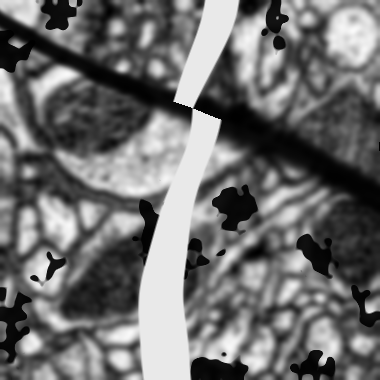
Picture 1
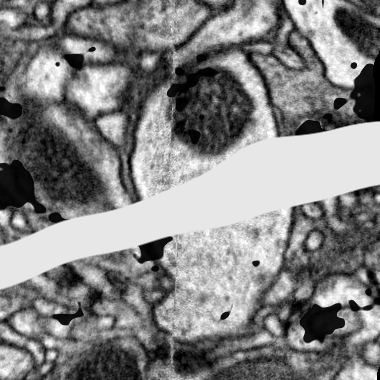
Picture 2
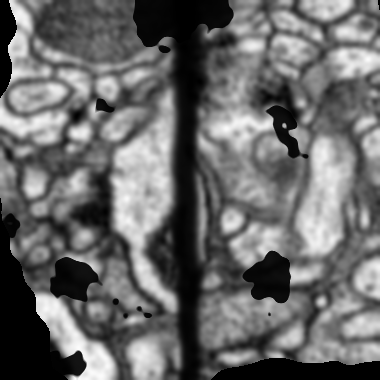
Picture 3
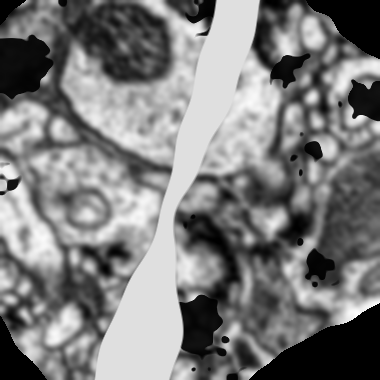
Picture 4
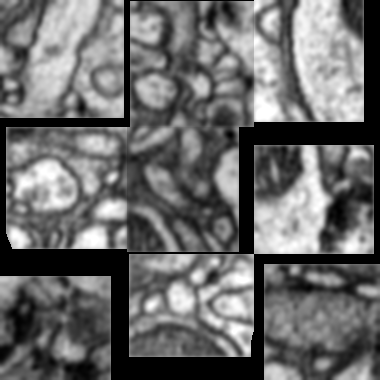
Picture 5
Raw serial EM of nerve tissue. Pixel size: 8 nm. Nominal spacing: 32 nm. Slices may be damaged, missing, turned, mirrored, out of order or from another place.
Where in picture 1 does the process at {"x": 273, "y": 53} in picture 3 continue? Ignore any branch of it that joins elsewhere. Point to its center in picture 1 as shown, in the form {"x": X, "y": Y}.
{"x": 283, "y": 319}

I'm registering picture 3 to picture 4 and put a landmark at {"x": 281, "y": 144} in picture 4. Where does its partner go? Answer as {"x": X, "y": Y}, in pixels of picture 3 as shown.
{"x": 151, "y": 116}

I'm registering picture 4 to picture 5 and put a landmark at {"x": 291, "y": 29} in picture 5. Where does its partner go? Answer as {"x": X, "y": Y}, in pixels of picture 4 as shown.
{"x": 84, "y": 122}

